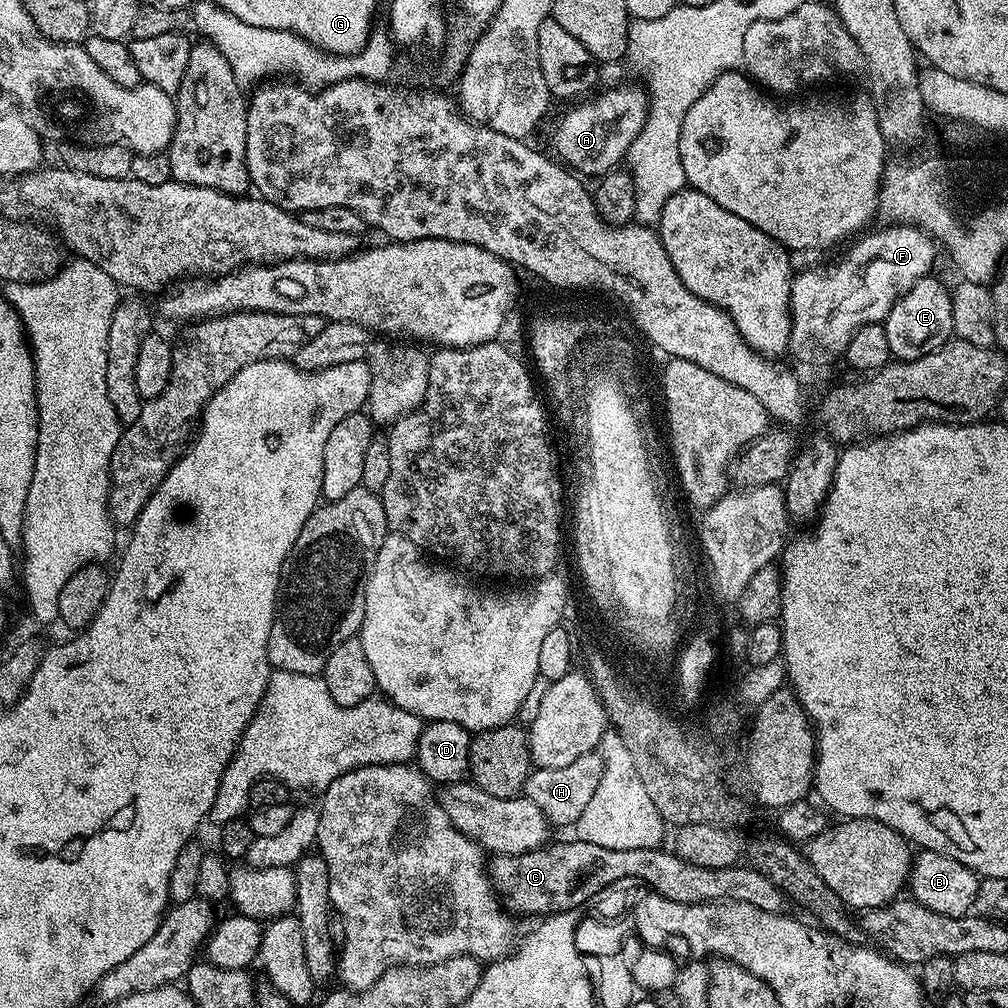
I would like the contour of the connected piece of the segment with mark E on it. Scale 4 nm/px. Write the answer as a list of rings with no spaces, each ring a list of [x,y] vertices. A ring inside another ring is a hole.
[[[936,274],[918,278],[910,286],[910,290],[906,290],[906,294],[897,300],[882,323],[886,330],[886,339],[890,341],[890,350],[896,360],[913,360],[922,358],[922,354],[930,354],[930,350],[942,346],[954,336],[952,294],[949,285],[944,285]]]

